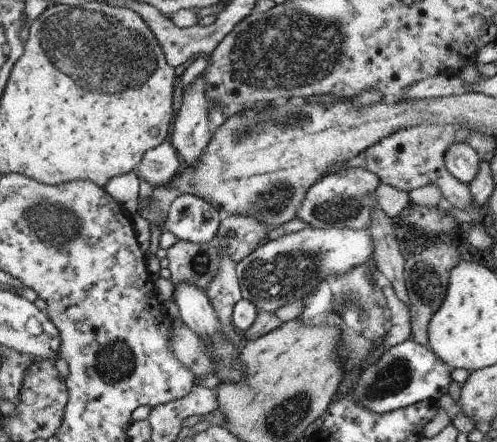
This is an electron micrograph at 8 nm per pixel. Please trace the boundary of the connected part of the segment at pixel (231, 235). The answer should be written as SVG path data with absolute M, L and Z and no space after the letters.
M222 215L214 237L219 253L235 264L256 249L259 240L268 235L268 228L244 215Z

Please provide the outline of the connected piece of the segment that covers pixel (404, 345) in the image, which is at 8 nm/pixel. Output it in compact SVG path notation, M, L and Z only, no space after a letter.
M408 338L383 350L375 361L360 370L357 382L350 388L351 400L361 409L376 414L384 414L420 401L434 403L442 394L447 394L447 385L451 381L450 370L431 352L429 346L420 346Z

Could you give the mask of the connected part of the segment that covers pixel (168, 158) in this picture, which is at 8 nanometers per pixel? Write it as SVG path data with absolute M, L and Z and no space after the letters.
M163 142L156 148L146 151L140 162L133 168L138 181L143 180L153 189L165 187L178 174L178 157L170 142Z

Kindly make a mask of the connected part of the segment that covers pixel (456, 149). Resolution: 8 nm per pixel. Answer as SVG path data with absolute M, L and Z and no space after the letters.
M453 144L446 149L444 168L459 183L469 186L478 175L481 156L478 156L467 144Z

